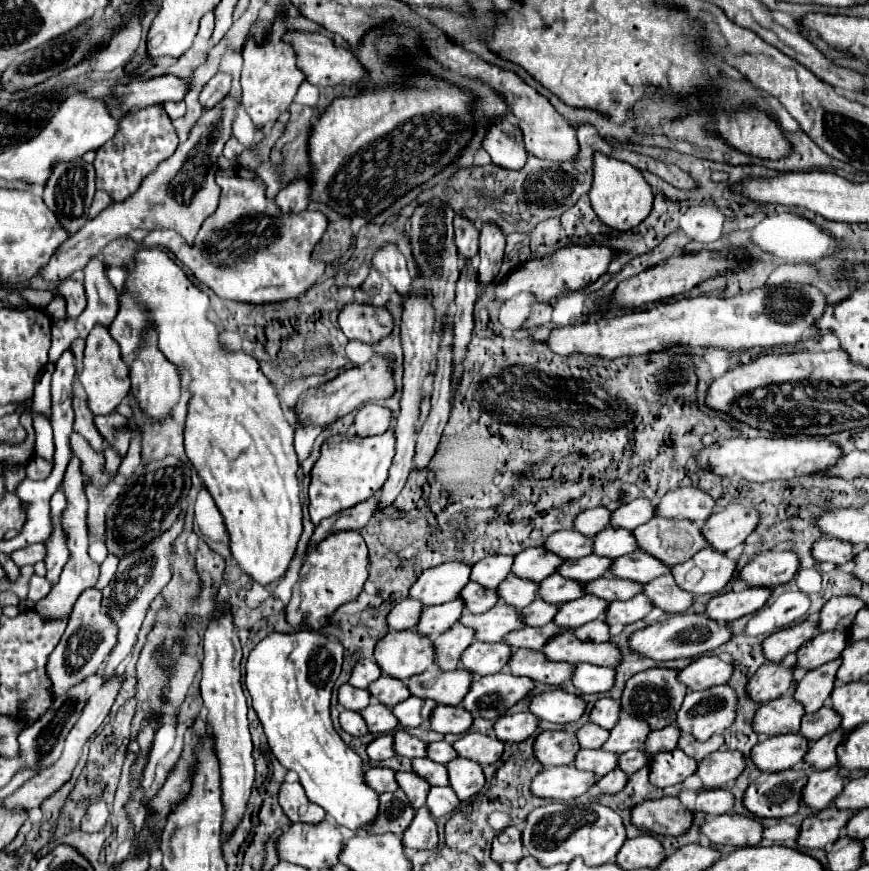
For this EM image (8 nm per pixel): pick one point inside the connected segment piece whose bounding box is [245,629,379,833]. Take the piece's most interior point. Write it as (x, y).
(290, 677)

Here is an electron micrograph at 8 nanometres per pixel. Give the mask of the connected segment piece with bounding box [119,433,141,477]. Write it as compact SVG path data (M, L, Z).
M135 433L133 439L131 439L131 445L129 445L129 451L127 451L127 455L123 457L123 461L119 465L119 475L121 477L131 475L137 469L139 463L141 463L141 435Z

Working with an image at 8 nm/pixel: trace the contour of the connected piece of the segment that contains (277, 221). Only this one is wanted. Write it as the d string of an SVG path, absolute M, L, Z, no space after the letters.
M245 167L217 171L221 187L217 211L201 225L195 245L189 247L177 231L157 229L145 239L145 247L165 247L217 297L241 303L269 303L301 297L325 271L325 263L313 263L311 251L327 229L327 217L319 211L281 215L275 201L265 197L259 175Z

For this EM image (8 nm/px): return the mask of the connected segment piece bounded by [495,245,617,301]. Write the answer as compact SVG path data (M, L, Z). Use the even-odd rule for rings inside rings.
M605 245L563 247L563 249L555 251L553 255L547 255L543 259L533 259L533 261L527 261L525 267L517 267L509 277L505 277L501 283L495 285L495 293L499 299L505 301L521 291L529 291L535 297L539 297L539 301L547 301L543 297L557 297L559 293L585 289L587 285L595 283L607 271L611 261L615 261L615 259L617 259L617 253Z

